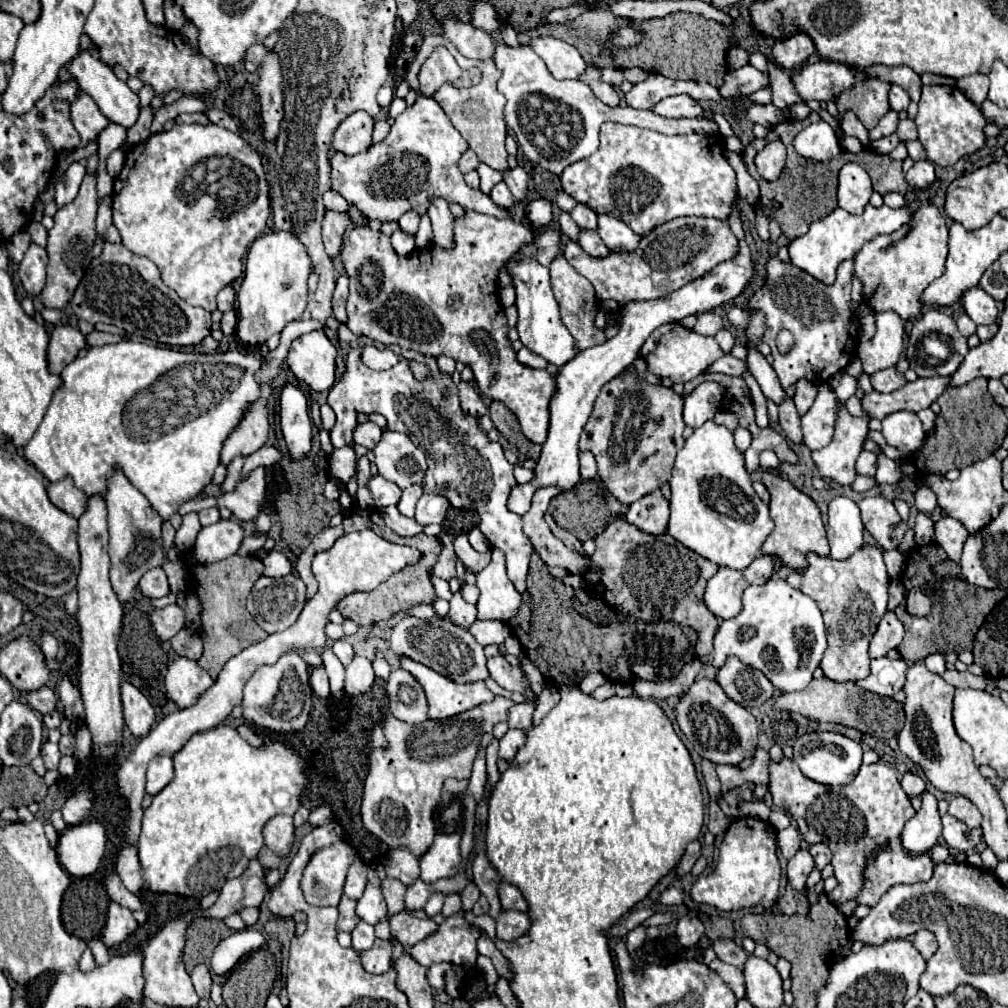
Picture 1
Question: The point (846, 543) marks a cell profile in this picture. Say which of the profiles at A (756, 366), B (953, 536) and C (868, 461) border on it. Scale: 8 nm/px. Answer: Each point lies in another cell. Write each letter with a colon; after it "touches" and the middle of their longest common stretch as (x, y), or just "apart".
A: apart
B: apart
C: apart

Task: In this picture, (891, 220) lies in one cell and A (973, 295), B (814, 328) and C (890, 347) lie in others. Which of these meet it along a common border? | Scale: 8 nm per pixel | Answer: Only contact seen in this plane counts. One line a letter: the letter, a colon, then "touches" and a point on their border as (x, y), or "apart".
A: apart
B: touches (815, 277)
C: apart

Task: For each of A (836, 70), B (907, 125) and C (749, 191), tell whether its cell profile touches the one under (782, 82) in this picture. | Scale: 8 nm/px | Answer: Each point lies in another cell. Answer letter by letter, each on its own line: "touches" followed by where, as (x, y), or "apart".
A: touches (794, 88)
B: apart
C: apart

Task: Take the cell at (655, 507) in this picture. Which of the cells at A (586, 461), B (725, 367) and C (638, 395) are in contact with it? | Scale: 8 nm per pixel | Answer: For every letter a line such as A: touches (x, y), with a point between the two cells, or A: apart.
A: apart
B: apart
C: touches (643, 495)

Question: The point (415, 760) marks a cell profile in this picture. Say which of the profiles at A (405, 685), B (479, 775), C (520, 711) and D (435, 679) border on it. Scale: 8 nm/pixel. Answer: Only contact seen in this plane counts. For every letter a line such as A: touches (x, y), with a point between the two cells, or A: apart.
A: touches (405, 721)
B: touches (473, 761)
C: touches (508, 710)
D: touches (462, 711)

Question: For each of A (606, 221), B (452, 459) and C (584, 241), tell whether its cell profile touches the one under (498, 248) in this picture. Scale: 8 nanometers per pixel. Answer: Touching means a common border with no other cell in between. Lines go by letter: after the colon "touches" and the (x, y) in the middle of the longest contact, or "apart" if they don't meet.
A: apart
B: touches (413, 350)
C: apart

